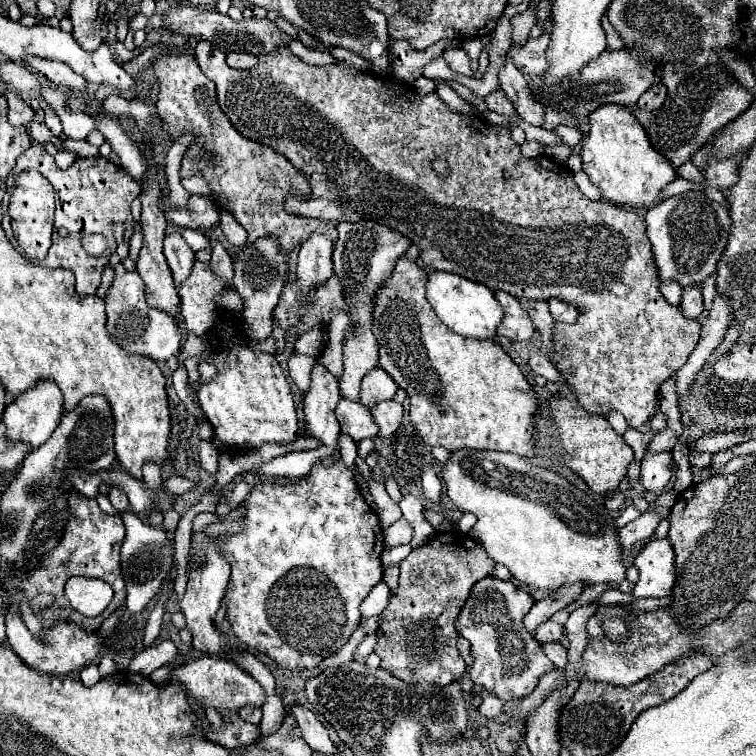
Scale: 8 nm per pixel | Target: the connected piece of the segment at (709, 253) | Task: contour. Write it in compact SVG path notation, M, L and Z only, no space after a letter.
M685 192L677 198L667 198L649 208L645 214L647 234L653 244L659 280L677 280L683 284L703 284L715 272L715 266L727 248L727 238L733 228L729 212L709 200L703 192Z

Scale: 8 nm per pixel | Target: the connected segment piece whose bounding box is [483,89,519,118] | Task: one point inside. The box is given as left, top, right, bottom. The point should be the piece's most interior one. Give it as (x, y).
(497, 101)

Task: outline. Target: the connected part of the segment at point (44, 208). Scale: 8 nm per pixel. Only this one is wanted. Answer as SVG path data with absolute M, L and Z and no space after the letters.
M37 170L19 172L15 176L15 182L21 182L21 184L17 190L13 186L13 192L9 198L9 216L11 216L13 234L25 254L43 260L51 246L53 232L53 212L55 212L53 188Z

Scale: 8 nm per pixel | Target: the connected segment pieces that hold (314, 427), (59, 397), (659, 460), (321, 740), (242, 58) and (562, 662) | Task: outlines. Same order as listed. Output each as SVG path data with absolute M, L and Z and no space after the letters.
M321 364L311 370L311 388L305 394L305 422L307 434L321 440L325 446L337 448L339 420L335 406L341 400L335 376Z
M43 378L37 384L33 384L33 388L25 390L7 404L3 414L3 422L7 426L7 438L23 440L31 444L31 448L37 448L51 436L53 428L57 428L61 414L63 414L63 394L53 380Z
M671 452L649 453L641 461L641 484L647 492L664 490L667 482L671 480L671 464L673 457Z
M291 706L291 712L295 714L295 718L297 718L297 722L299 722L301 736L305 738L305 742L307 742L313 750L323 752L323 754L335 752L335 746L333 746L333 742L329 740L325 726L317 720L317 716L315 716L311 710L307 710L307 708L303 708L303 706Z
M231 52L227 54L227 64L231 68L253 68L257 64L257 58L251 56L251 54L237 54L237 52Z
M549 642L543 644L543 652L549 656L549 660L557 666L557 668L565 668L567 666L567 648L559 642Z

